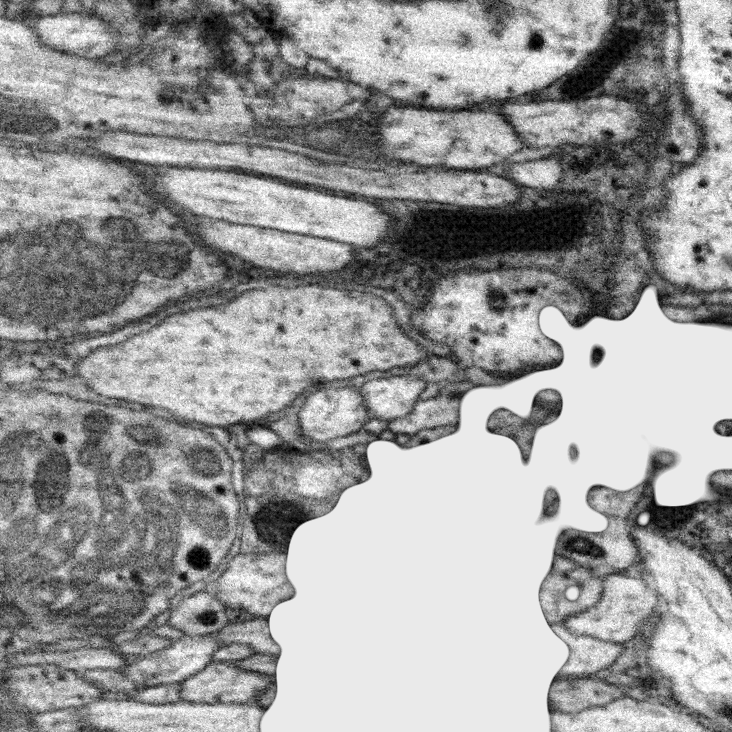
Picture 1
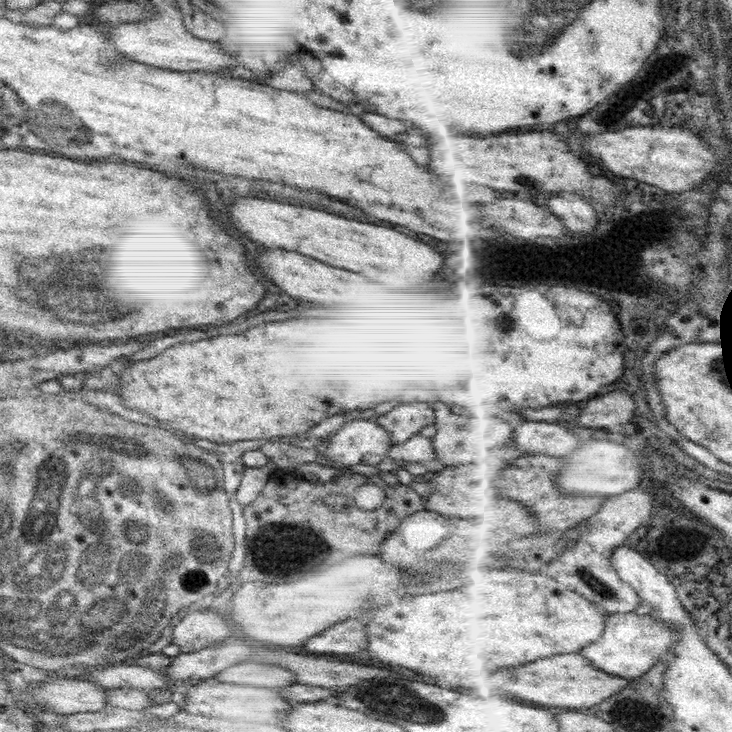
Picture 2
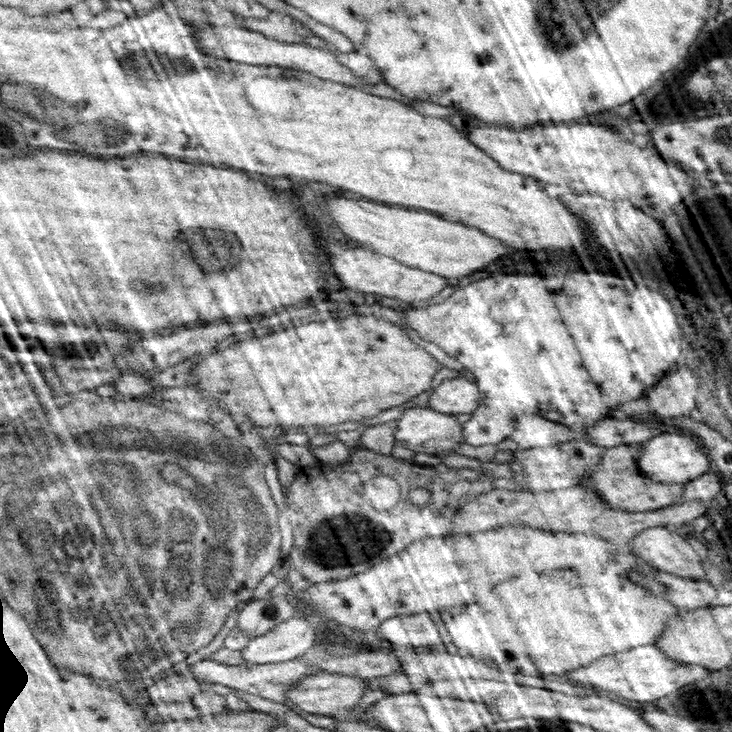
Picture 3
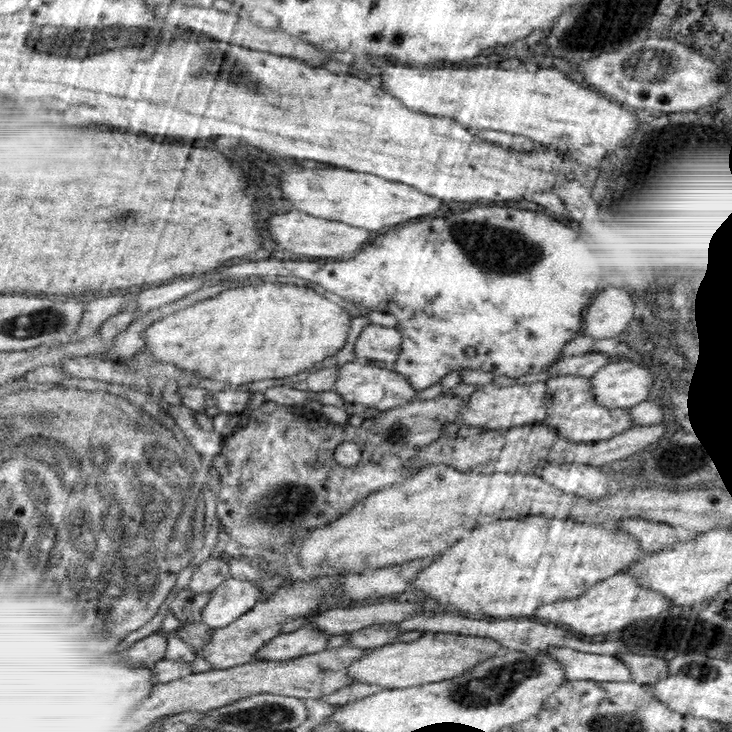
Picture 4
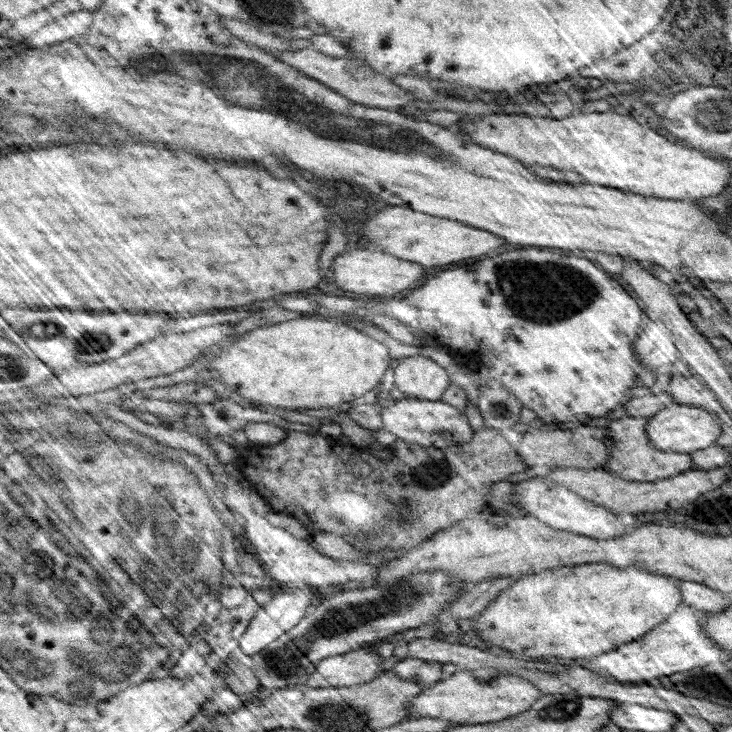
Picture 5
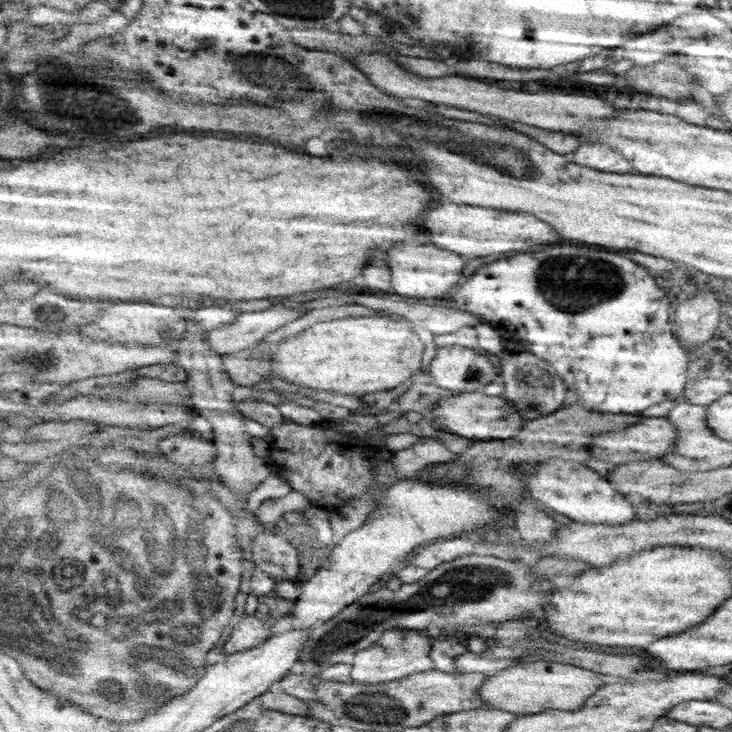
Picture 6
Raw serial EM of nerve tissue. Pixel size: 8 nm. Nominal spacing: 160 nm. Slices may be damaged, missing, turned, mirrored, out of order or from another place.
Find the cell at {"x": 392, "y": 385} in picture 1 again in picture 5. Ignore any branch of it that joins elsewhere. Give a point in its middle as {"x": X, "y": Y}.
{"x": 418, "y": 378}

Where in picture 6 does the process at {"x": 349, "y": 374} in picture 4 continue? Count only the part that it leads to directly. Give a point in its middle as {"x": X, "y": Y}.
{"x": 474, "y": 416}

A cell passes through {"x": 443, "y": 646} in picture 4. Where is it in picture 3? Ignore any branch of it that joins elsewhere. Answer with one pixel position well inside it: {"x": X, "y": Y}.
{"x": 411, "y": 715}

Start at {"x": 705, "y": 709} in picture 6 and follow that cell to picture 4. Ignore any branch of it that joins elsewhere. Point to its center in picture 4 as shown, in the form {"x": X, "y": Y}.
{"x": 599, "y": 668}

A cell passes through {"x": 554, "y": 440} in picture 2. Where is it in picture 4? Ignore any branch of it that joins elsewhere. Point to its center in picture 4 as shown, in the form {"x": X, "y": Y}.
{"x": 586, "y": 365}

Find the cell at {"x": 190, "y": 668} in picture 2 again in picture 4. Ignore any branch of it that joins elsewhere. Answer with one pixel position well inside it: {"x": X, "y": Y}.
{"x": 229, "y": 603}

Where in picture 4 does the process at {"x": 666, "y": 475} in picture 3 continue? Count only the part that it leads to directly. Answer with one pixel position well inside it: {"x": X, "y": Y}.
{"x": 624, "y": 385}

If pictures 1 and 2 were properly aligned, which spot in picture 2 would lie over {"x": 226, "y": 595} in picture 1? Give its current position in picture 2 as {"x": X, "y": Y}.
{"x": 215, "y": 614}

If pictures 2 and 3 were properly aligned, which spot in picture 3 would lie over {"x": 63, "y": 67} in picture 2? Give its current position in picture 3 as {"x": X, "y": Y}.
{"x": 92, "y": 63}

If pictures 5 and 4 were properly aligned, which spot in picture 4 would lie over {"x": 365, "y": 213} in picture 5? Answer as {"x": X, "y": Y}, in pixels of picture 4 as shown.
{"x": 322, "y": 180}

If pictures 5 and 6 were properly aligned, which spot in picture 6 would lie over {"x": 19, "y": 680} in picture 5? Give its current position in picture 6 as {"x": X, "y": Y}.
{"x": 50, "y": 672}

